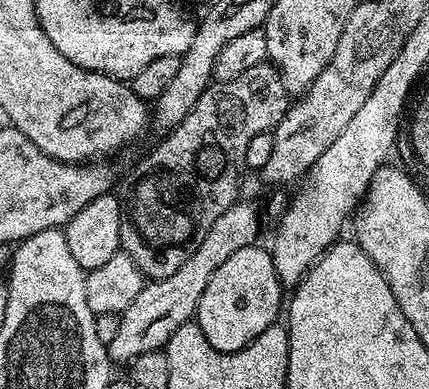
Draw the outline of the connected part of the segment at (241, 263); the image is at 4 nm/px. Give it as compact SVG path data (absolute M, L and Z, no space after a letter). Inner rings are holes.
M260 244L238 248L206 284L206 292L196 305L195 321L202 328L206 340L222 352L234 352L249 346L266 328L270 328L281 317L280 292L282 285L275 274L274 260Z

